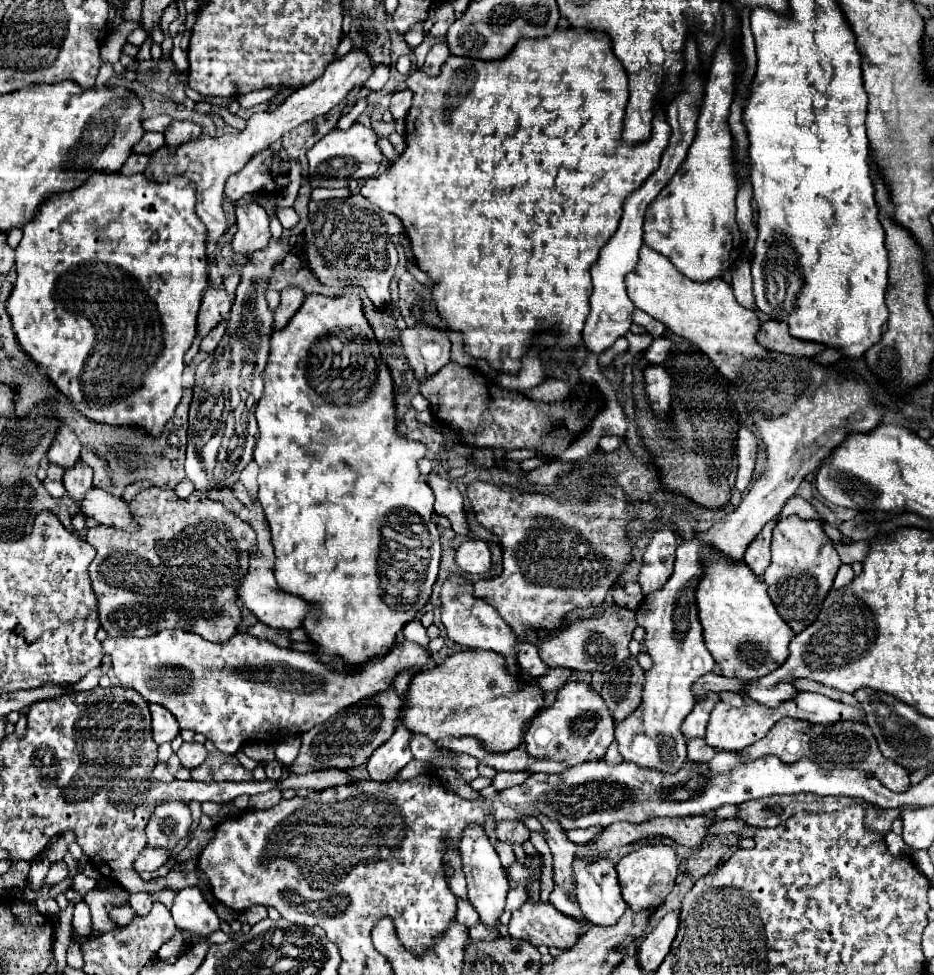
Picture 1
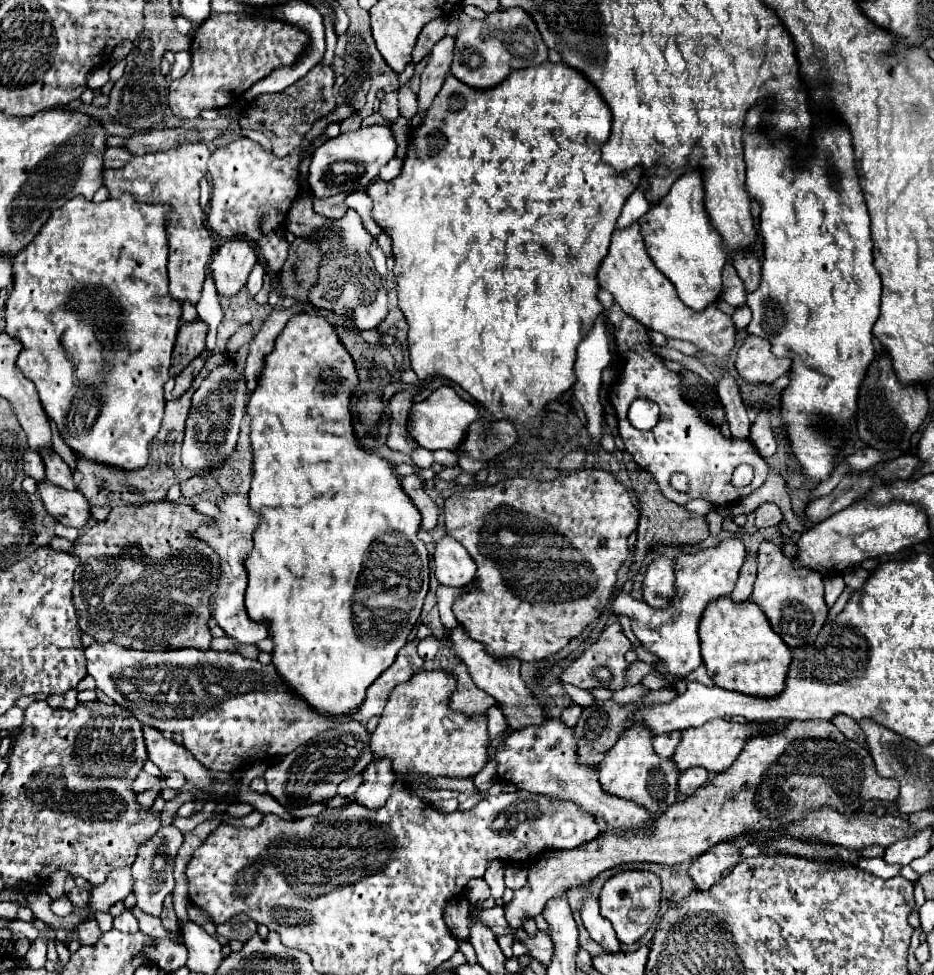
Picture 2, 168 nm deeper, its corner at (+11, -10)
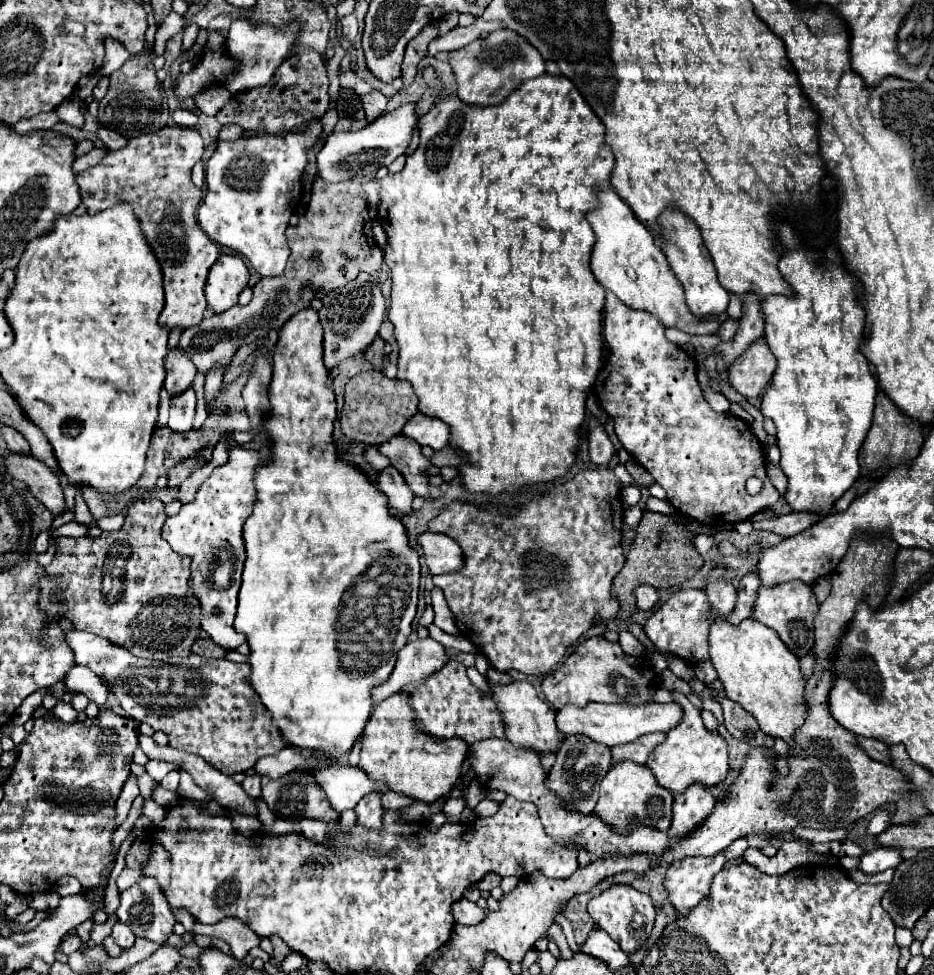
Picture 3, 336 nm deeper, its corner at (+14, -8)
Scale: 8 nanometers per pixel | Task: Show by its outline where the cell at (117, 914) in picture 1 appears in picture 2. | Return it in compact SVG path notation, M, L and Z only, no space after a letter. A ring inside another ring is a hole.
M87 920L87 922L83 922L83 924L77 928L77 940L79 940L79 944L83 944L83 946L95 944L95 940L99 940L99 936L101 936L101 930L99 930L99 926L97 926L95 920Z

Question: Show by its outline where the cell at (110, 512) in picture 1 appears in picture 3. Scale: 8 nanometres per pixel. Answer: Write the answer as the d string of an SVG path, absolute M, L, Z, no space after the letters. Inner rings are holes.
M10 454L6 468L14 478L26 482L36 500L40 500L54 516L66 512L66 498L60 480L52 470L48 470L48 466L44 466L44 462L32 458L30 454Z

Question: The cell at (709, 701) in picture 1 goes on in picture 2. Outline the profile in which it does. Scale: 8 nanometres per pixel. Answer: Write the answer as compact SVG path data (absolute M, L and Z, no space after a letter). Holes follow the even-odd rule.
M671 732L671 734L655 736L655 738L653 738L655 754L659 754L661 758L671 758L679 742L681 742L681 732Z

